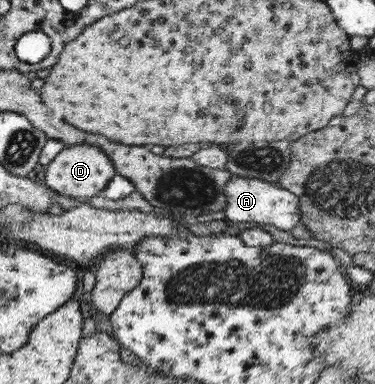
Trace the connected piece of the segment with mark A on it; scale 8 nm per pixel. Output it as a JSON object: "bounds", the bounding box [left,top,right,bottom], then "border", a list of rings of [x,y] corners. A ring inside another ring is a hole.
{"bounds":[223,176,300,232],"border":[[[230,176],[223,187],[225,219],[231,222],[257,222],[271,224],[277,230],[290,232],[300,222],[297,198],[280,186],[271,185],[259,179]]]}

